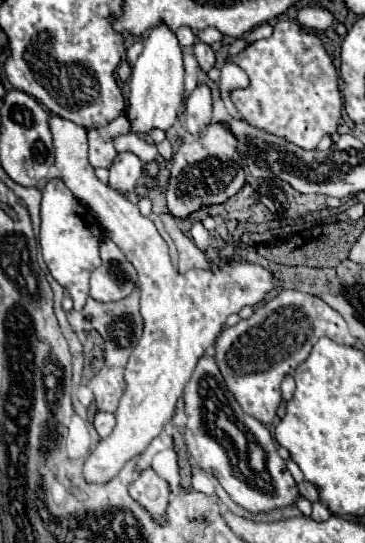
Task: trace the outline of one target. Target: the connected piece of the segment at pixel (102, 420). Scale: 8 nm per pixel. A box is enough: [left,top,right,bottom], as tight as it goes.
[94,413,116,437]

